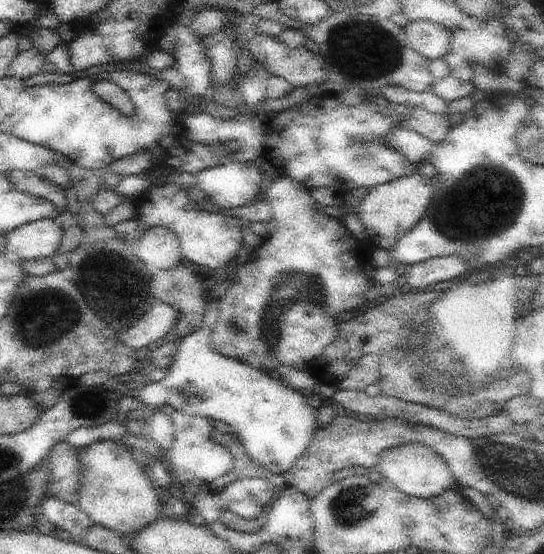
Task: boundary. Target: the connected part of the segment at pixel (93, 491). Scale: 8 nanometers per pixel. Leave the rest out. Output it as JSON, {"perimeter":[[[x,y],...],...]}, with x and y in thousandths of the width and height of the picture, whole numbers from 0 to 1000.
{"perimeter":[[[184,794],[147,810],[151,823],[151,870],[143,913],[184,946],[217,962],[222,971],[246,971],[294,935],[300,917],[294,883],[281,863],[272,863],[261,841],[243,827],[233,803],[221,794]]]}

